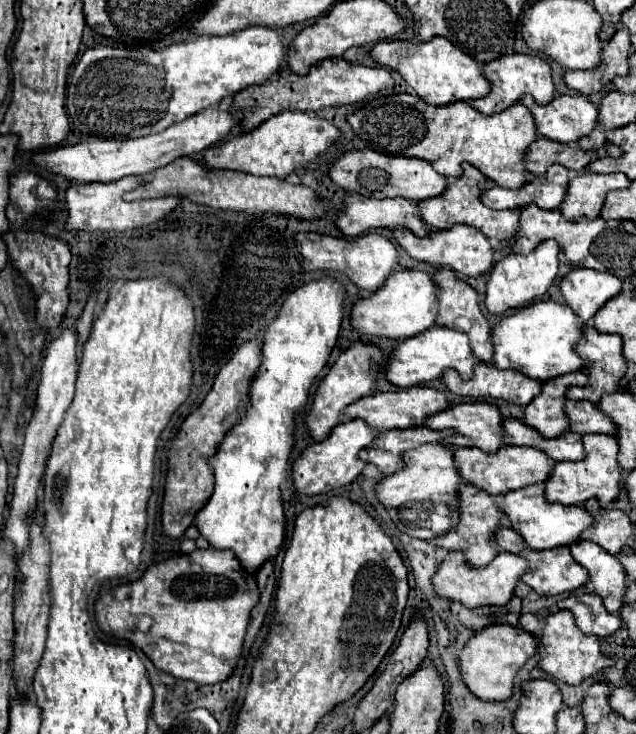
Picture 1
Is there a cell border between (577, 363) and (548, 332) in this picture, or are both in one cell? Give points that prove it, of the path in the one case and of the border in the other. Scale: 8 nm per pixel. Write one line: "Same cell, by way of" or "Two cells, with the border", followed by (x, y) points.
Same cell, by way of (551, 339)

